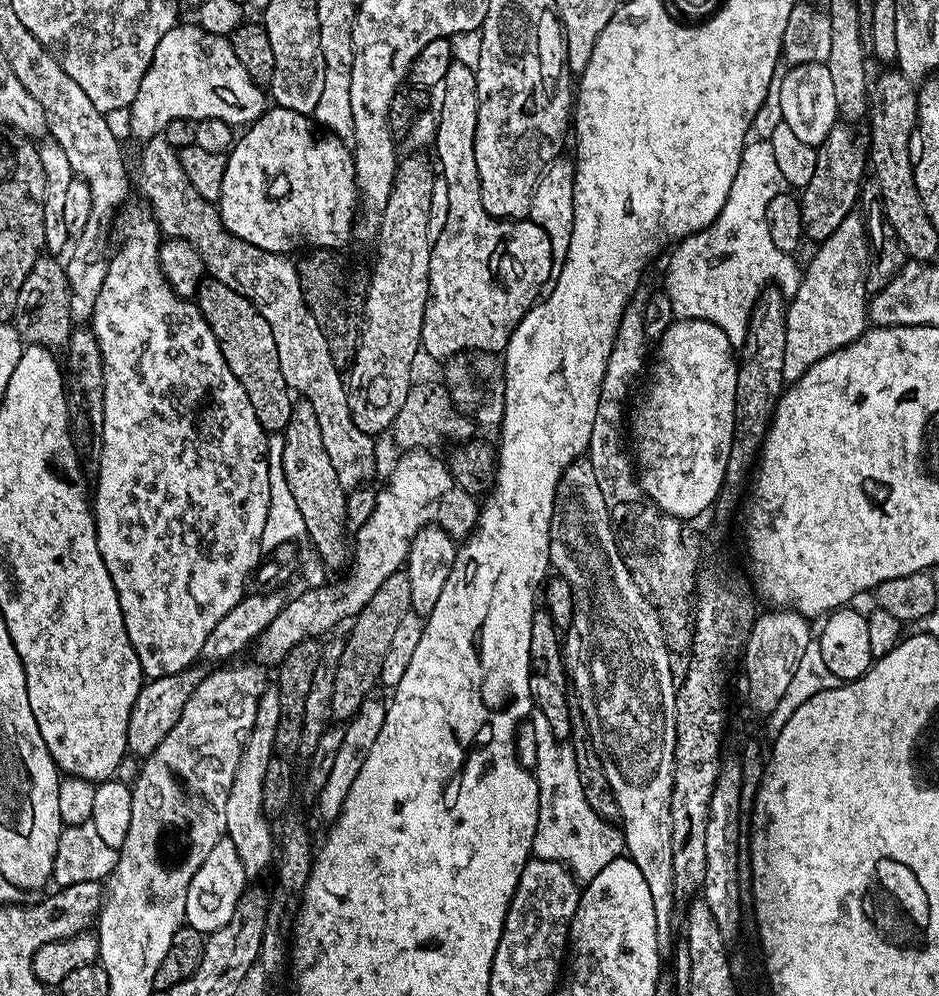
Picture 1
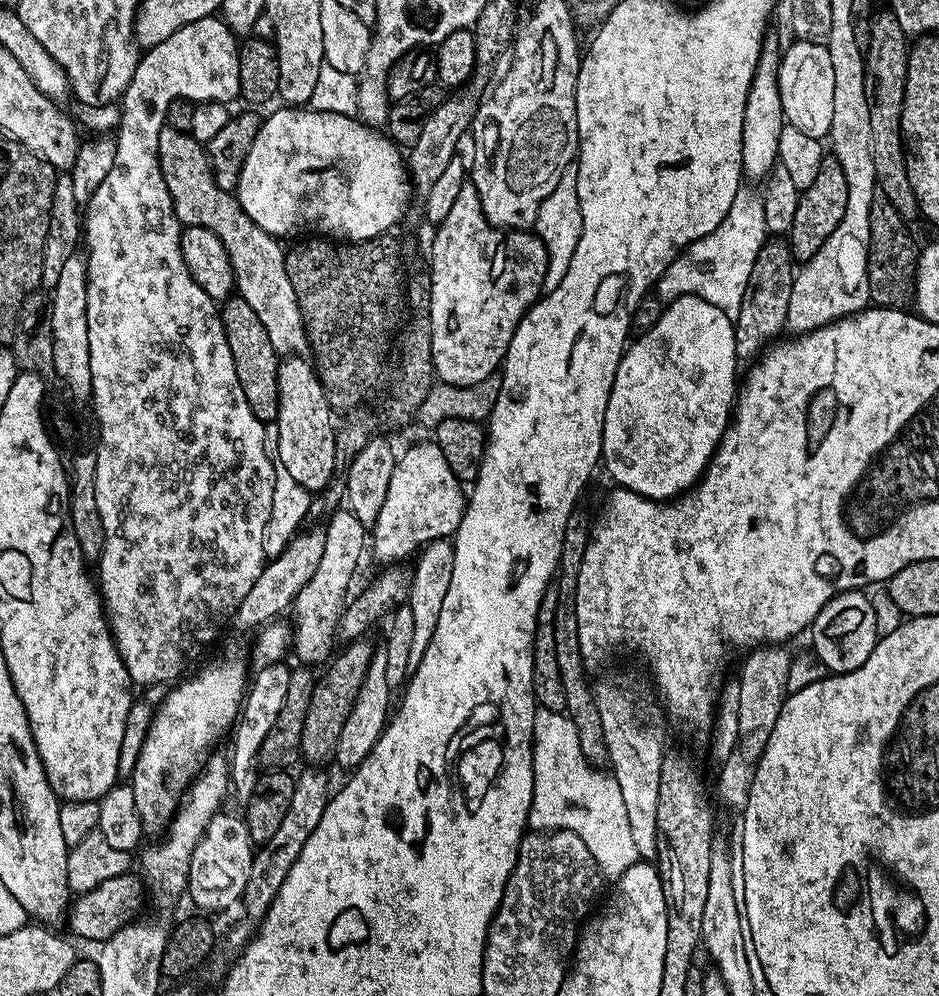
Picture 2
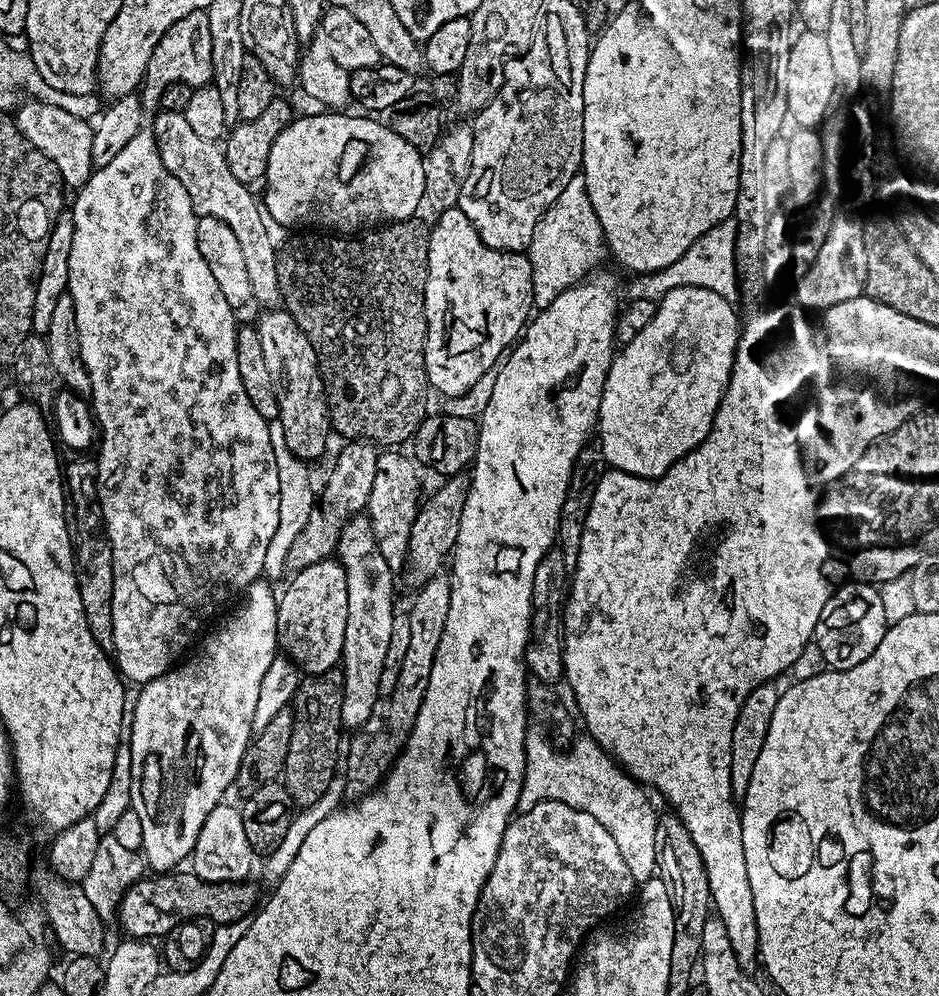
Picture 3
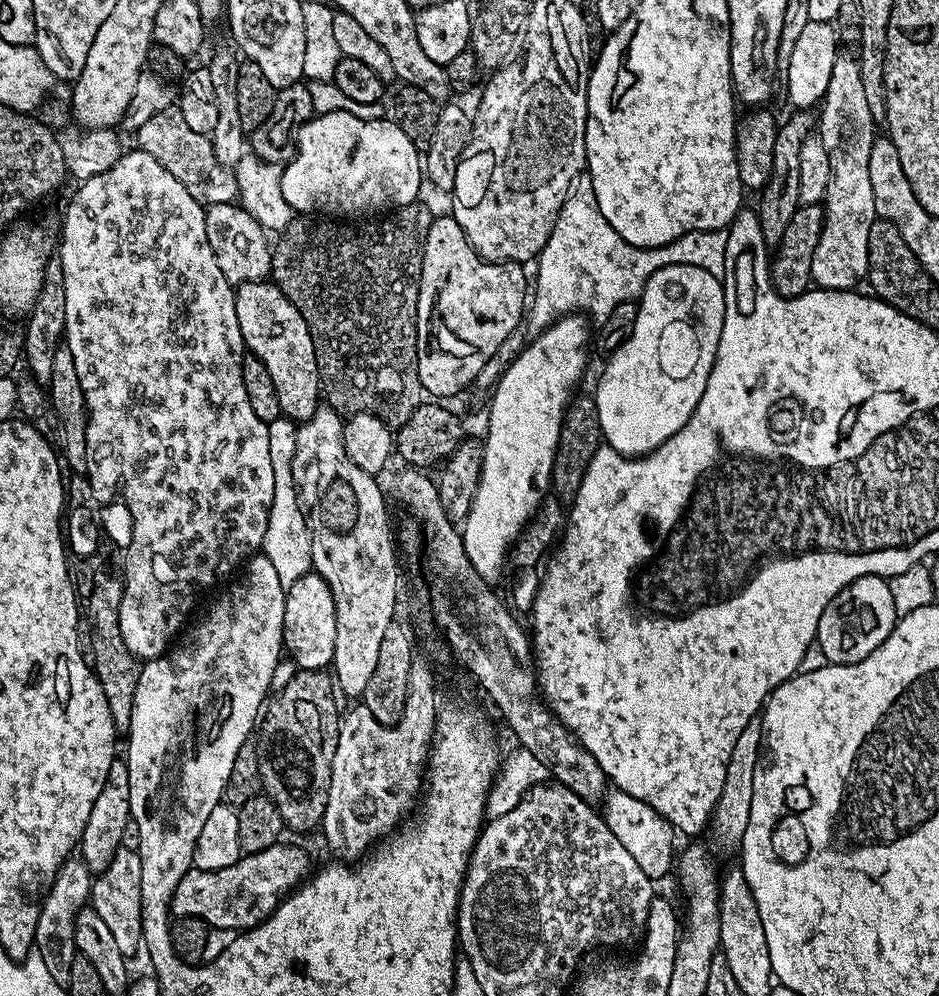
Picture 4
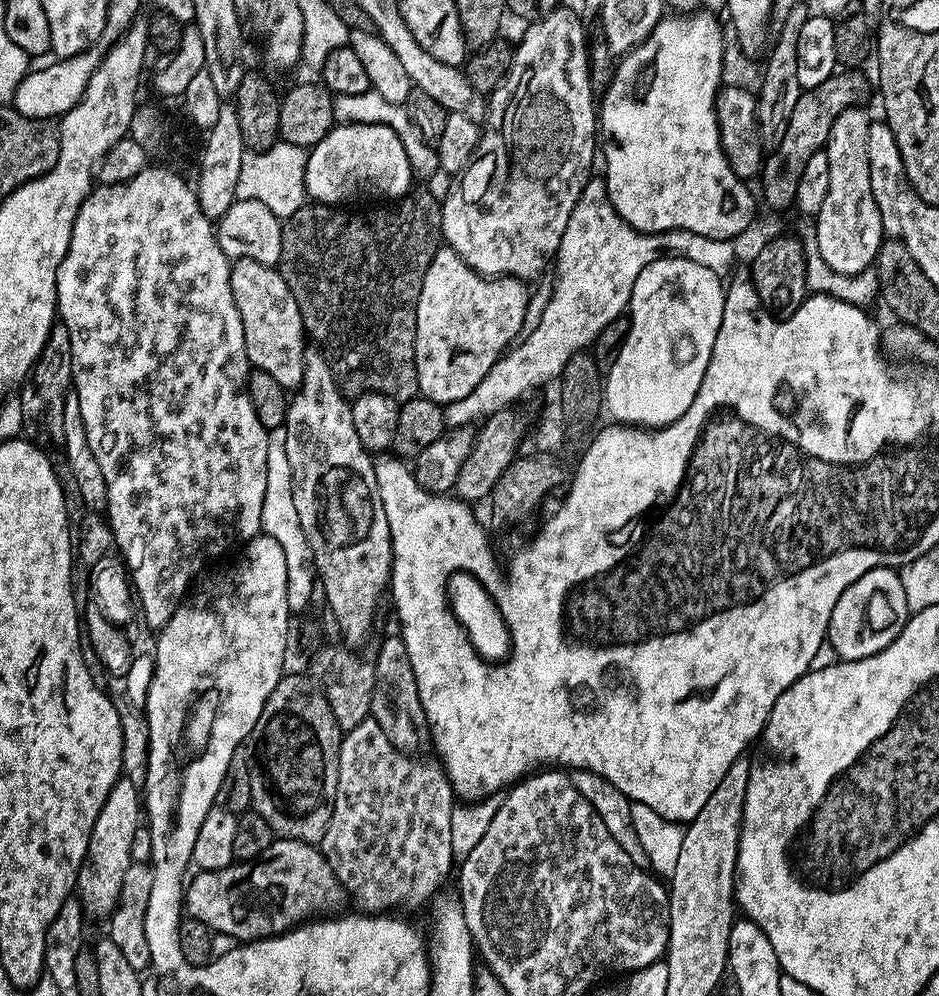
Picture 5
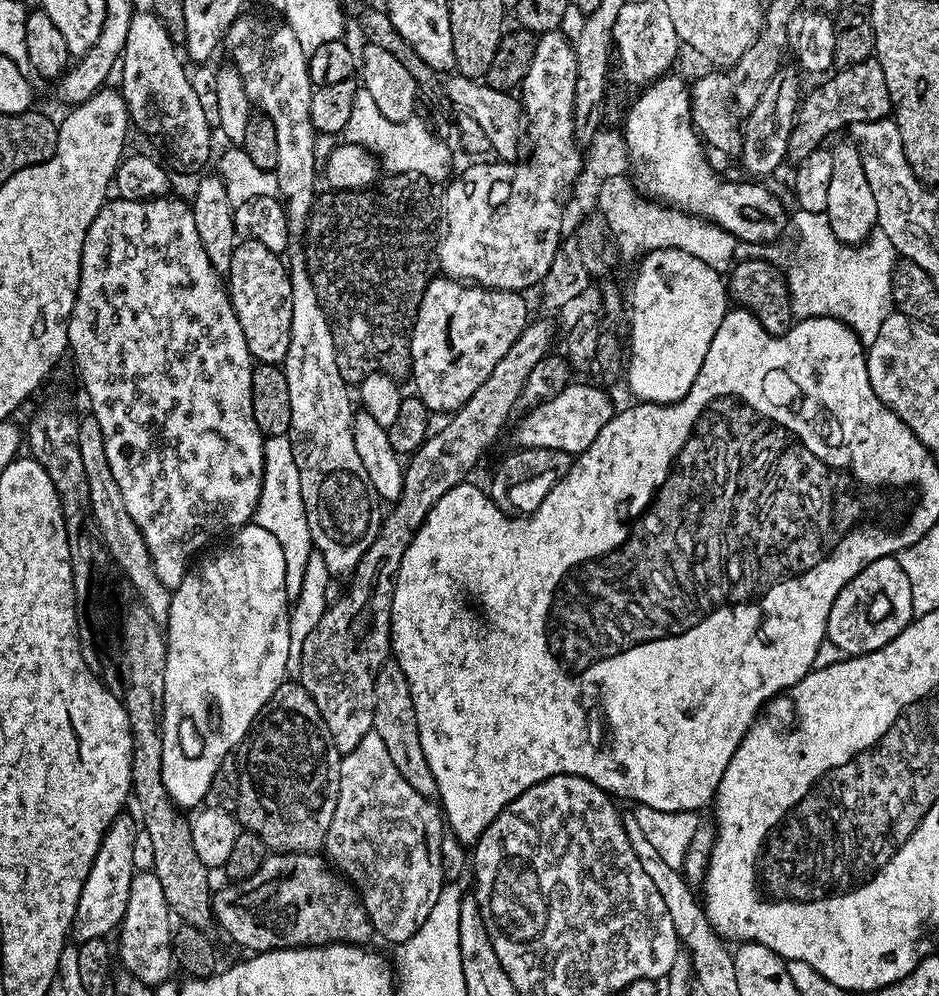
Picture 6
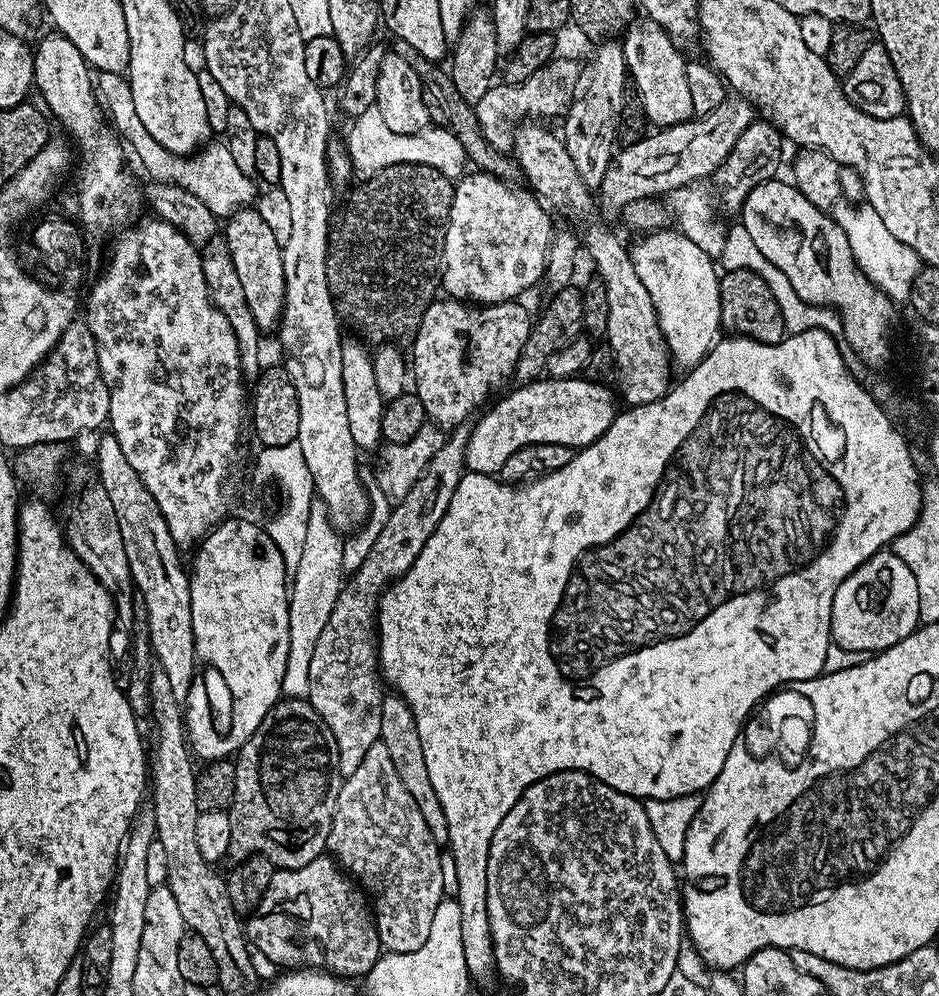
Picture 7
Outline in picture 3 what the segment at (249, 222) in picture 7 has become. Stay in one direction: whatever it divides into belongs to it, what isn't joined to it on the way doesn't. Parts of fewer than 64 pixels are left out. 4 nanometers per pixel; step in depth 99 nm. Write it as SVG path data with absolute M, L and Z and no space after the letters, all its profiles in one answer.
M276 306L261 312L264 313L254 326L262 342L266 367L276 383L280 407L278 422L284 431L286 446L300 460L313 462L323 454L324 443L330 437L328 400L324 397L324 380L320 377L316 351L314 346L310 346L310 338L302 334L298 322L294 322L294 318L283 307Z

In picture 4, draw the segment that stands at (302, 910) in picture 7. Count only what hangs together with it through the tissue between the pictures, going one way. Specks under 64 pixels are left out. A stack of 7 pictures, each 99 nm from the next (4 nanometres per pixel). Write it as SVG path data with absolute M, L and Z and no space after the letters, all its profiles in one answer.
M281 842L270 846L266 850L249 852L241 855L234 866L226 866L226 870L198 870L192 867L178 882L174 894L170 897L173 917L193 916L205 920L209 929L235 928L247 930L257 928L277 906L284 901L289 892L295 892L313 871L312 860L296 844Z

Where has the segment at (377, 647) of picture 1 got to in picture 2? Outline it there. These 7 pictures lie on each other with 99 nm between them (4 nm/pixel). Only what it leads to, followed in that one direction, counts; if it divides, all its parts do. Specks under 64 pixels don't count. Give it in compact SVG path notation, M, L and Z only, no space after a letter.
M368 638L351 641L345 648L348 648L345 652L337 651L331 657L330 663L324 668L329 667L324 677L321 675L317 679L314 694L310 698L310 710L306 710L306 727L302 729L300 754L312 766L327 765L327 760L331 761L335 757L338 734L350 714L354 698L358 698L358 690L362 690L362 678L366 676L372 661L374 645Z

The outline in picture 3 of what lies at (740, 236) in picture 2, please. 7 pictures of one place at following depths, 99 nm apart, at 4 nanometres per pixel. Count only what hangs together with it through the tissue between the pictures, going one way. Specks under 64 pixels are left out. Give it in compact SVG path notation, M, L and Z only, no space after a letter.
M725 222L706 230L702 238L698 238L670 266L666 266L657 272L640 274L635 277L632 284L631 299L659 301L670 290L678 286L698 286L706 290L714 290L718 294L732 298L738 289L738 277L736 275L736 226L735 223Z

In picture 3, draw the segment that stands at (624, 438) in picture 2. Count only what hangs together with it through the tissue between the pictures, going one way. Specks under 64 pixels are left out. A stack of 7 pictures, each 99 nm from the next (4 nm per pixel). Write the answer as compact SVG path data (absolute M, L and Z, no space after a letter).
M678 286L658 301L654 318L646 322L646 330L613 355L598 417L598 447L609 469L655 480L657 476L664 476L675 460L680 460L707 438L736 357L738 320L736 324L732 303L714 290Z

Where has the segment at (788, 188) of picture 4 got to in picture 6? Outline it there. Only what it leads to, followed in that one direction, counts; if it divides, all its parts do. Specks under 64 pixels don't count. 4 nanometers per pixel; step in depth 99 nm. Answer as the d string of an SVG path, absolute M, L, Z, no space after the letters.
M875 58L862 62L853 68L833 71L825 84L820 84L812 93L803 97L796 113L796 125L792 128L788 143L788 156L799 162L815 148L825 143L827 136L835 134L839 128L847 129L854 124L869 124L885 119L891 113L890 90L886 90L886 74Z

